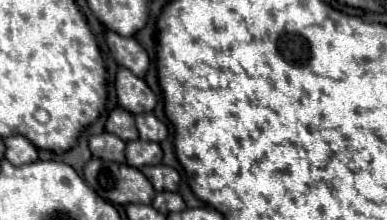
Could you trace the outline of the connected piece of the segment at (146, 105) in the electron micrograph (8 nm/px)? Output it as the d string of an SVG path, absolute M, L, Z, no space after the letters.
M118 68L116 72L116 94L118 104L130 114L152 112L156 106L156 96L150 86L142 78L130 74L126 68Z

